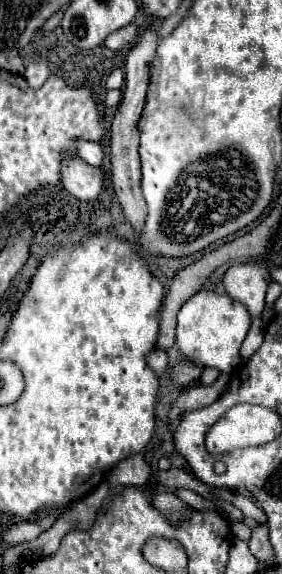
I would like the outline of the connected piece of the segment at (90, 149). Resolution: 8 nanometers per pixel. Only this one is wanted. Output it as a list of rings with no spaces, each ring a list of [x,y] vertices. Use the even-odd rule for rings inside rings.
[[[75,142],[75,152],[79,158],[83,158],[85,162],[89,162],[91,166],[101,166],[103,160],[103,148],[99,142]]]

